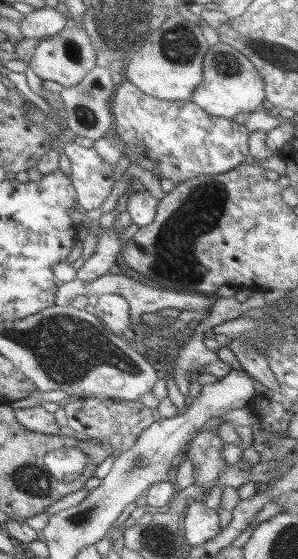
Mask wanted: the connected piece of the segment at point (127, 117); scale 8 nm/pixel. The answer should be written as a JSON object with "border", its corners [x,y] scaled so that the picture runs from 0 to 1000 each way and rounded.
{"border":[[[416,143],[376,170],[372,199],[379,225],[369,242],[409,254],[416,270],[406,279],[423,279],[436,295],[463,293],[483,304],[510,308],[530,320],[557,318],[577,322],[584,329],[604,329],[671,313],[752,311],[839,283],[832,231],[785,213],[738,211],[681,199],[641,177],[537,179],[530,174],[493,170],[440,147]]]}

